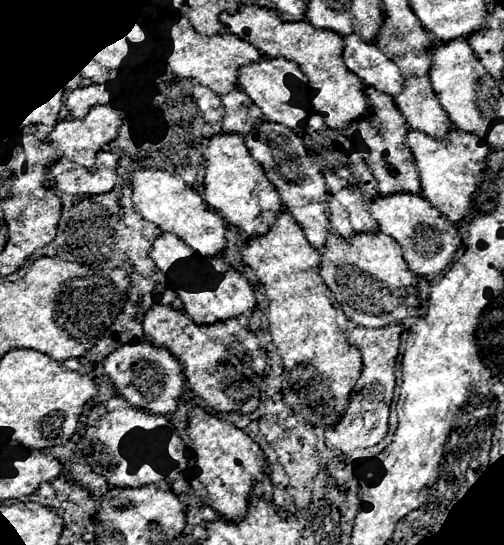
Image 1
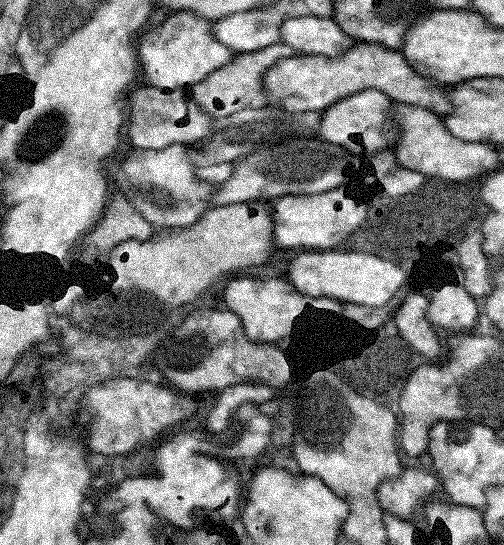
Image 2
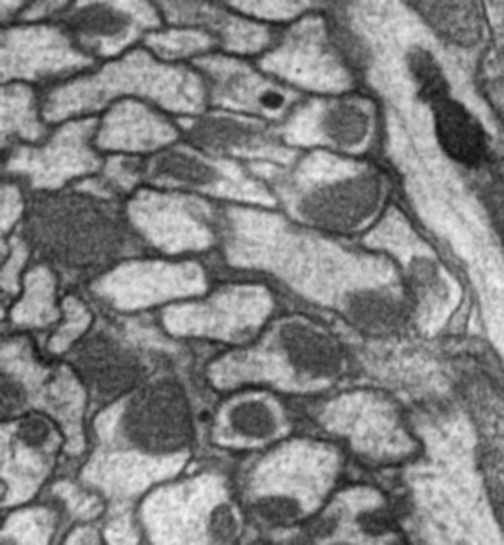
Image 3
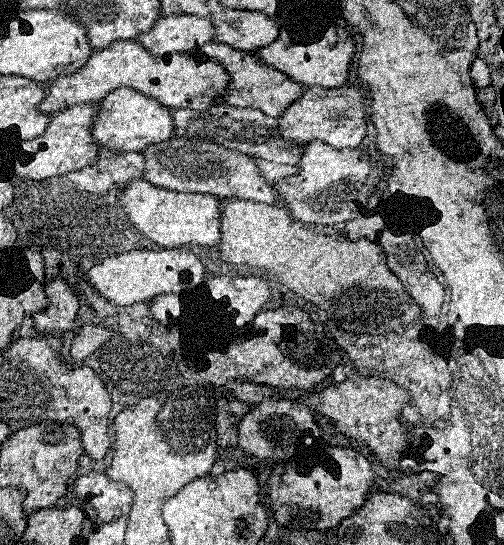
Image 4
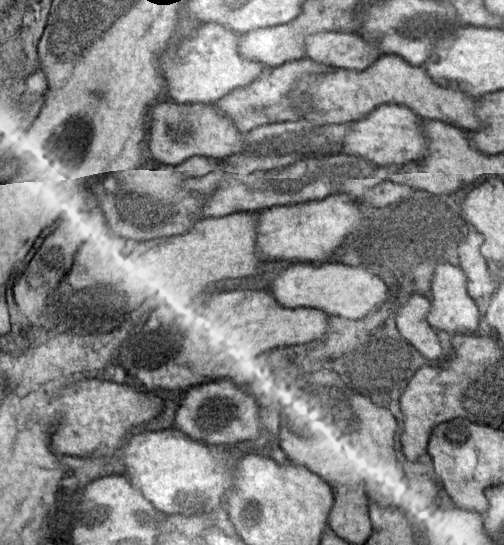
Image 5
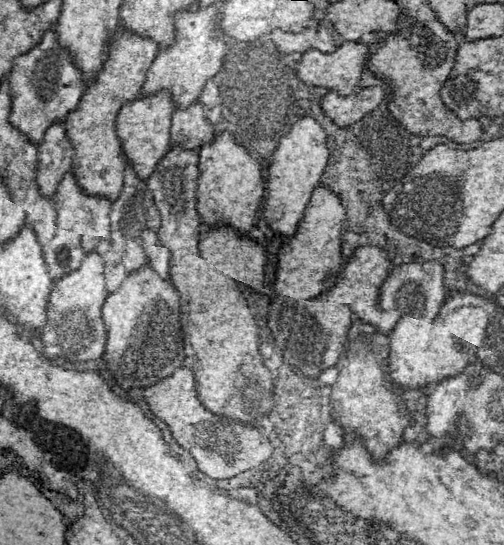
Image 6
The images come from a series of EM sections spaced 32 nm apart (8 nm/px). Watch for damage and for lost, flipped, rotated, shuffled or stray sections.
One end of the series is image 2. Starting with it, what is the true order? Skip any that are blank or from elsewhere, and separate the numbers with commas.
2, 4, 5, 1, 3, 6

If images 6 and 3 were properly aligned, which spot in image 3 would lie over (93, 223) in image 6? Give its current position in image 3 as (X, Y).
(229, 93)

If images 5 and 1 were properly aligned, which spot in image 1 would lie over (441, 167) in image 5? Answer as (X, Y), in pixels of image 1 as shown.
(221, 78)

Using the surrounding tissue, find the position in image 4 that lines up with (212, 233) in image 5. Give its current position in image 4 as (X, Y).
(261, 219)

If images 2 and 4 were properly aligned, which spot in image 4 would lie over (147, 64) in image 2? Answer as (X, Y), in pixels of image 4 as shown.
(348, 63)

